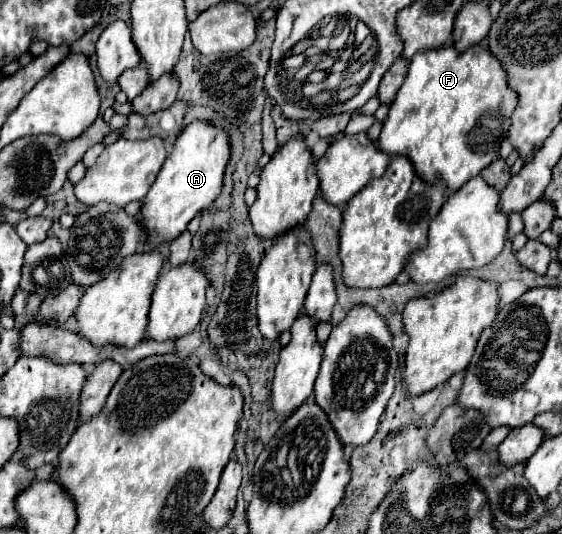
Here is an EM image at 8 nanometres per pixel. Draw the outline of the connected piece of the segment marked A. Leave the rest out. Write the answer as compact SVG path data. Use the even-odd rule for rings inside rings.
M193 121L179 133L149 195L143 199L141 219L145 219L145 227L149 227L153 245L181 235L187 229L187 223L221 195L223 175L229 159L231 141L225 129L207 121Z

